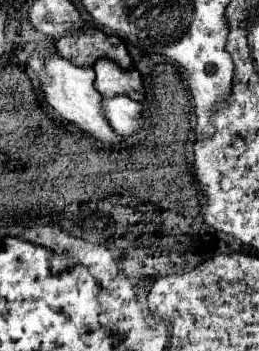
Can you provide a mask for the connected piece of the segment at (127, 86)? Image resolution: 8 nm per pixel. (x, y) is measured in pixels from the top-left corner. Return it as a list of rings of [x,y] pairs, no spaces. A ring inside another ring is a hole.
[[[100,58],[94,62],[94,88],[102,96],[114,96],[114,94],[126,94],[134,100],[142,100],[144,90],[142,90],[142,78],[136,68],[122,70],[116,62],[110,58]]]

